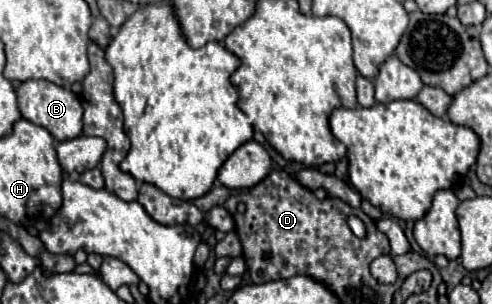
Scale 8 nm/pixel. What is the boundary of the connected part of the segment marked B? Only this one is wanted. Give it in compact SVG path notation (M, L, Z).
M27 80L17 88L17 100L19 100L21 116L37 126L43 126L47 132L51 132L55 140L63 142L63 140L77 138L81 134L83 106L71 90L61 88L49 80Z

